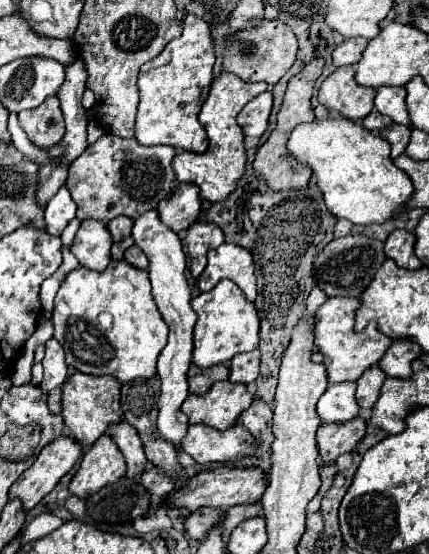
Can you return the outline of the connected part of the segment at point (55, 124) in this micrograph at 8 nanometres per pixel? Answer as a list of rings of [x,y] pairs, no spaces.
[[[56,96],[46,98],[34,110],[22,110],[18,118],[28,138],[44,150],[58,144],[64,136],[64,116],[60,110],[60,100]]]

